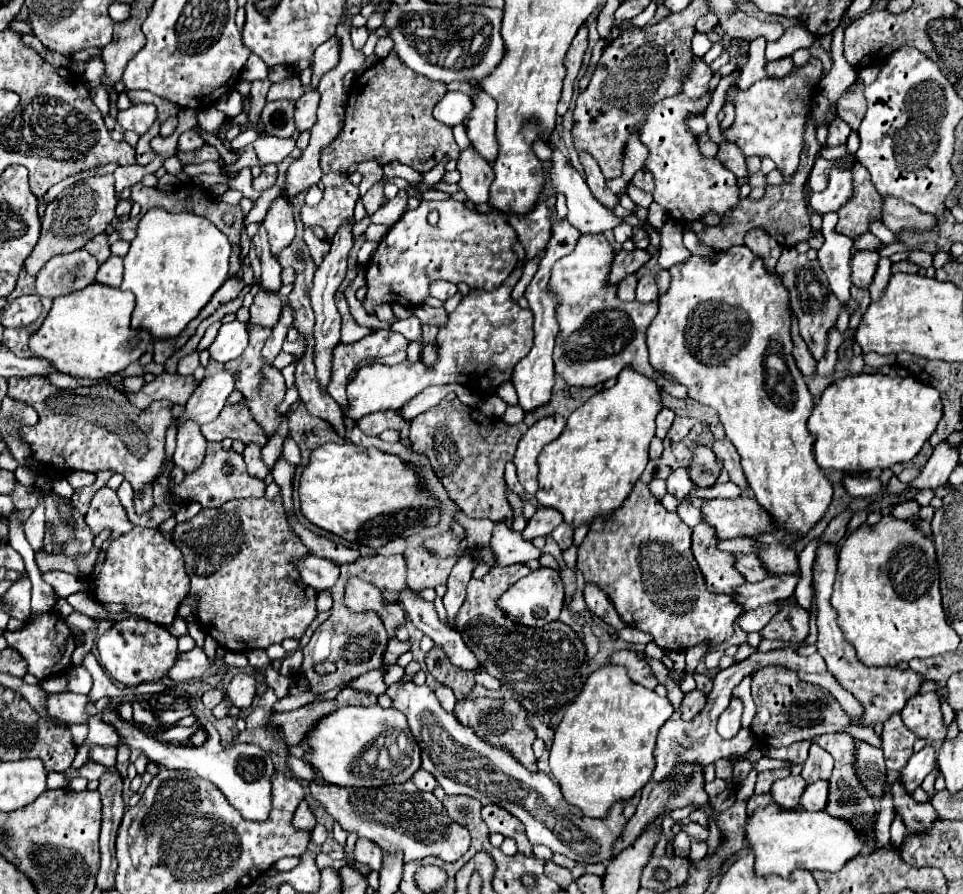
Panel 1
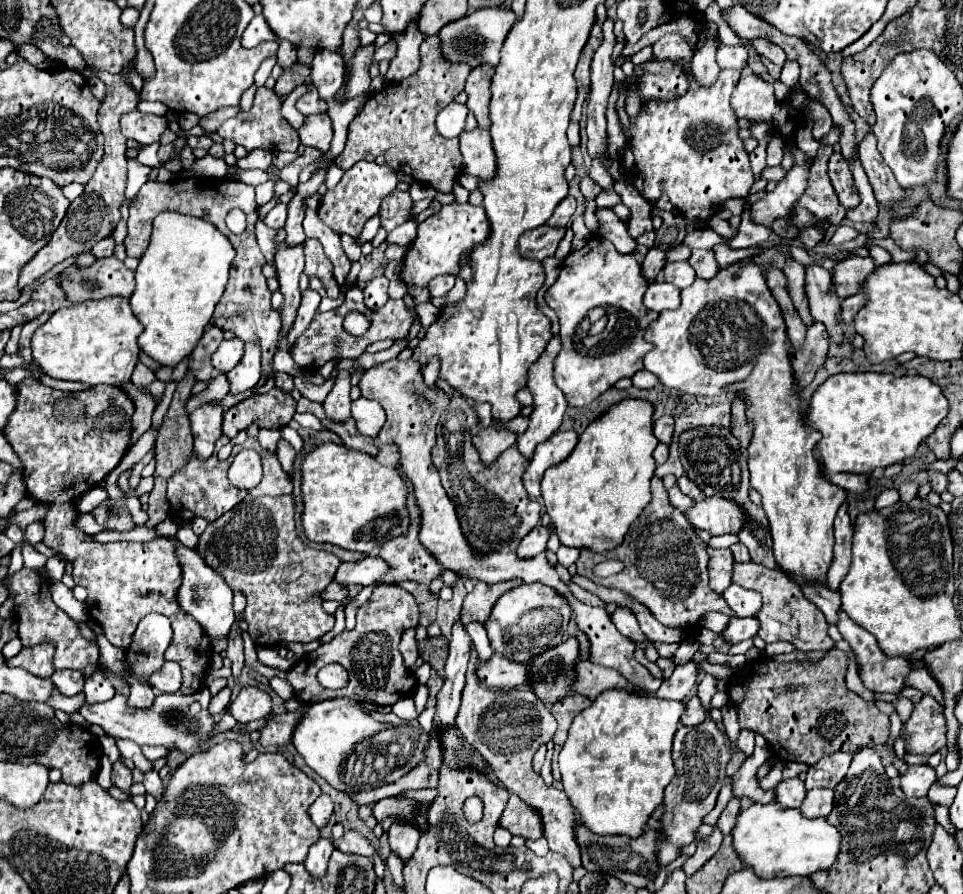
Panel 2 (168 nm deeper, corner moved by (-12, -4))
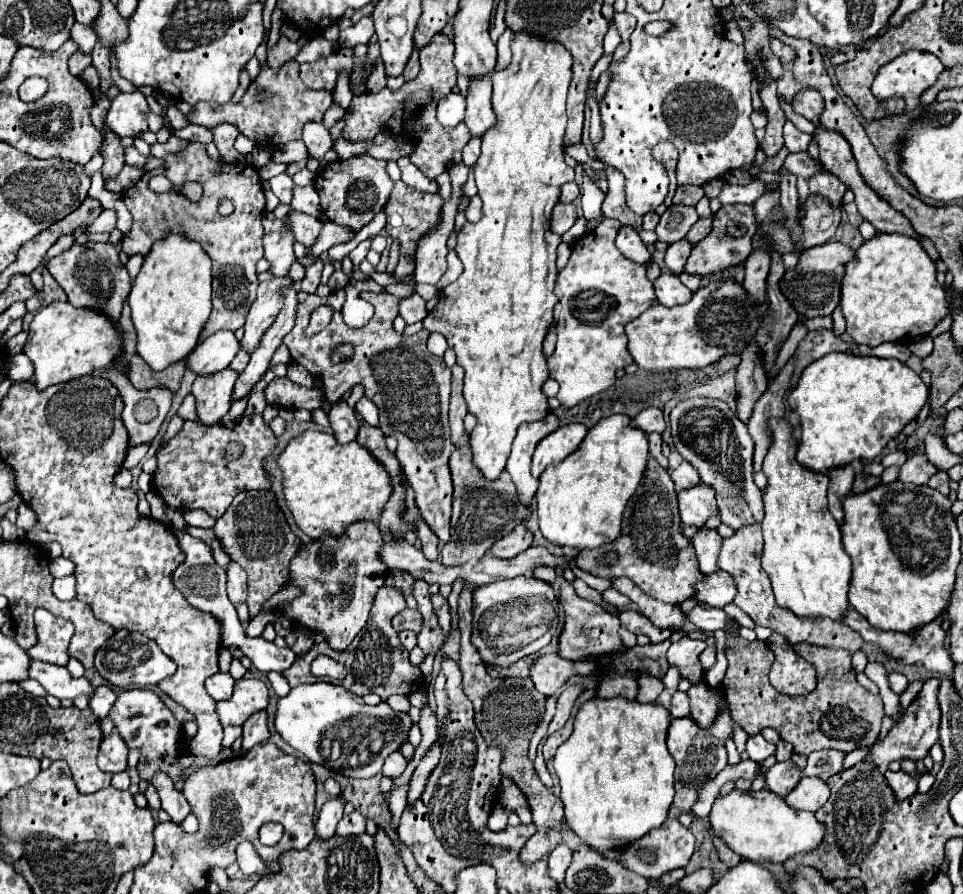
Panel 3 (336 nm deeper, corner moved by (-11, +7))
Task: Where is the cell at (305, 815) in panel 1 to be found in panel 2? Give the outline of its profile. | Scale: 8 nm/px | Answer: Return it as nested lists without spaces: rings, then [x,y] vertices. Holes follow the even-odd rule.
[[[322,794],[322,796],[310,806],[308,814],[310,814],[312,822],[314,822],[318,828],[324,828],[324,826],[328,824],[330,816],[332,816],[332,800],[330,800],[330,796]]]

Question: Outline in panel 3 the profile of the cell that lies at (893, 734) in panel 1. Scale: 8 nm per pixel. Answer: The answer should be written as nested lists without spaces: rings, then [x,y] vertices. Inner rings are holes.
[[[891,671],[889,675],[887,675],[887,679],[889,679],[889,687],[891,687],[891,691],[893,693],[903,693],[907,687],[909,687],[909,681],[905,679],[905,675],[901,675],[901,673],[897,673],[897,671]]]

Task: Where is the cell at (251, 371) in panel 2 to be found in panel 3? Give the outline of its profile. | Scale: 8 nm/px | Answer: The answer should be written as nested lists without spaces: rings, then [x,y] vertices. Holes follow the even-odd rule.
[[[271,277],[269,281],[259,283],[257,299],[253,301],[247,323],[245,323],[245,337],[241,339],[241,347],[249,353],[259,345],[261,335],[267,331],[267,327],[275,321],[279,315],[279,309],[283,307],[283,289],[289,287],[293,281],[289,277]]]

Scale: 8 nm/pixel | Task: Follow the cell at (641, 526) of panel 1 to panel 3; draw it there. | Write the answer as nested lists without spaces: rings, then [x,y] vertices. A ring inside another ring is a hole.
[[[649,459],[643,479],[639,483],[639,489],[629,501],[627,515],[629,517],[623,523],[621,537],[601,547],[601,553],[609,553],[609,551],[617,553],[617,561],[609,567],[597,565],[597,561],[593,559],[593,551],[587,549],[587,551],[581,551],[579,557],[575,559],[577,567],[605,579],[629,577],[649,597],[665,603],[679,605],[685,599],[689,599],[695,593],[693,583],[703,579],[703,575],[697,569],[697,557],[691,541],[679,533],[681,521],[679,521],[677,493],[675,493],[673,481],[667,469],[663,469],[655,459]]]

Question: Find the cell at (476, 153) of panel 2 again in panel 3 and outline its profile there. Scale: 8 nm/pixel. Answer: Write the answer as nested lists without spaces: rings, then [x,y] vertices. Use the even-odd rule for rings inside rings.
[[[471,77],[469,79],[469,93],[467,93],[467,113],[465,125],[471,129],[471,135],[483,137],[483,133],[495,125],[495,111],[491,105],[491,77]]]

